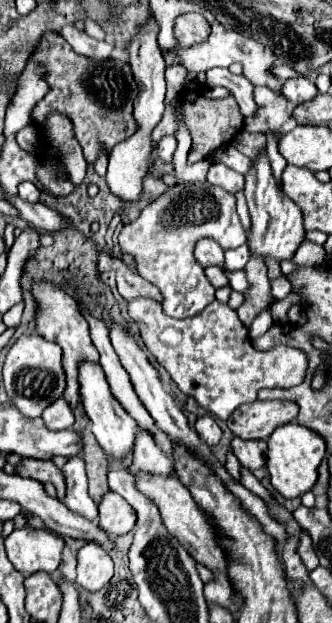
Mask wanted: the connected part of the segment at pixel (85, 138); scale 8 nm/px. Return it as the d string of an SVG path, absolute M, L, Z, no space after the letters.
M44 32L38 46L30 54L32 60L40 68L44 68L46 82L50 86L48 94L34 106L32 110L32 124L42 132L42 150L38 150L38 160L50 166L62 164L62 156L56 148L52 148L50 140L44 138L44 124L50 112L66 114L72 122L74 136L82 146L84 158L88 164L98 160L100 150L104 148L106 154L110 150L132 136L136 132L136 122L132 120L132 100L136 98L136 82L132 78L130 66L124 62L94 62L92 58L80 56L72 50L72 46L58 34L58 32Z

